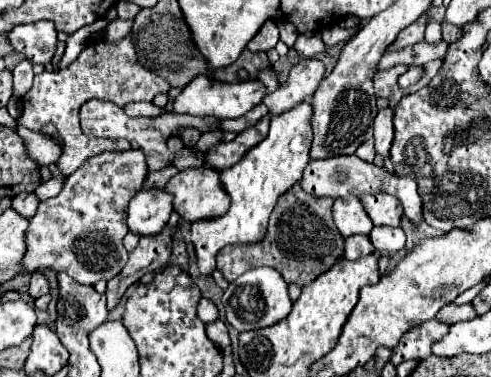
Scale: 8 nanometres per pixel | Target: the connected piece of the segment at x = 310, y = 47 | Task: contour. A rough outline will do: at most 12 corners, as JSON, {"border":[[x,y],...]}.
{"border":[[303,33],[295,49],[303,57],[325,51],[319,33]]}

